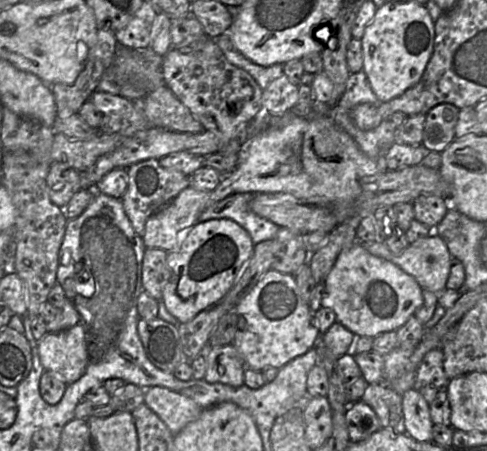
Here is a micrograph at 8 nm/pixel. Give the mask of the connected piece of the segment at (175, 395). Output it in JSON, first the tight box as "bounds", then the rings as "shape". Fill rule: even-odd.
{"bounds":[145,386,202,435],"shape":[[[162,386],[145,389],[145,404],[167,425],[173,435],[197,420],[202,408],[191,398]]]}

